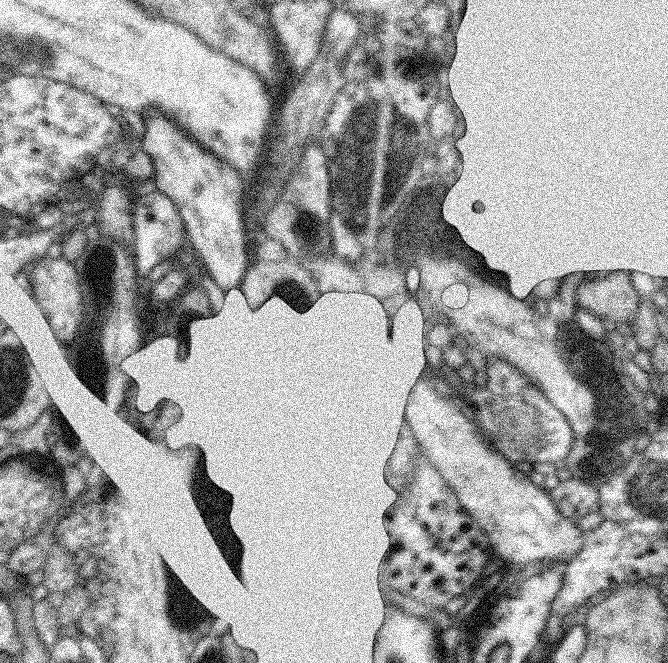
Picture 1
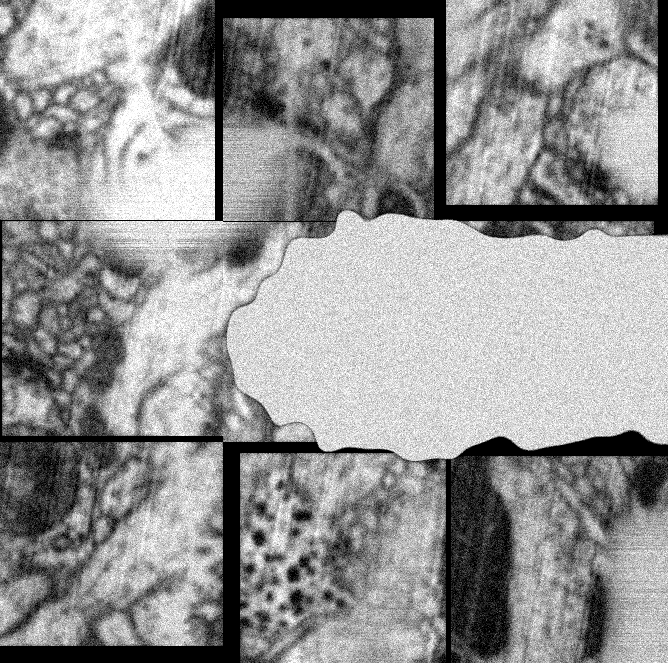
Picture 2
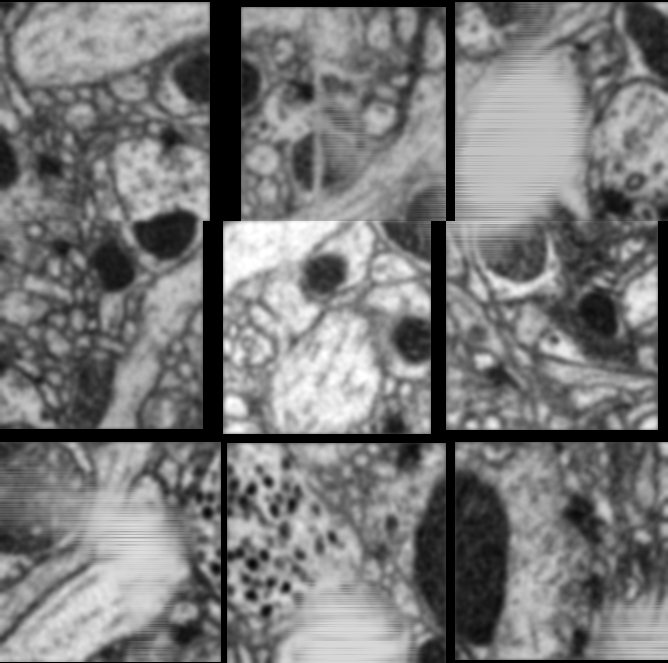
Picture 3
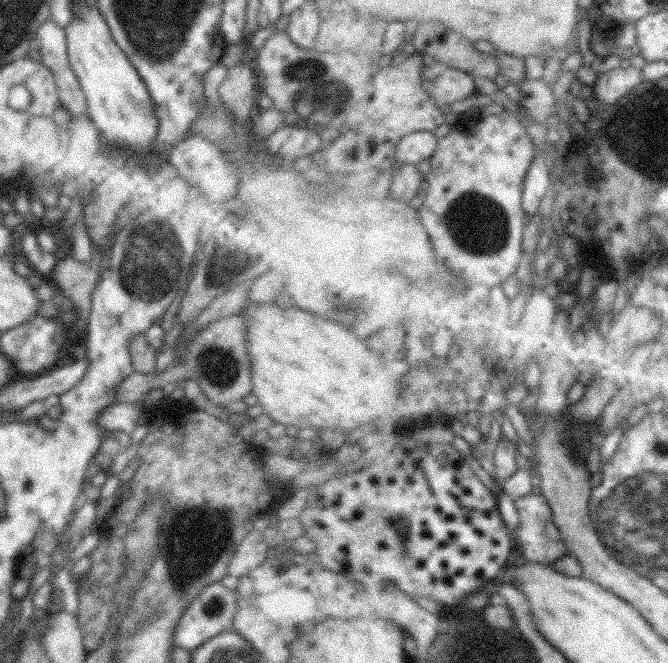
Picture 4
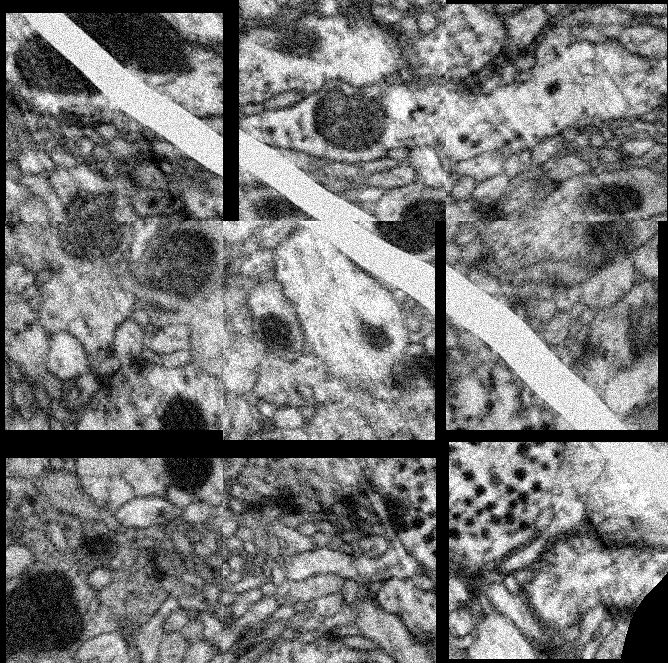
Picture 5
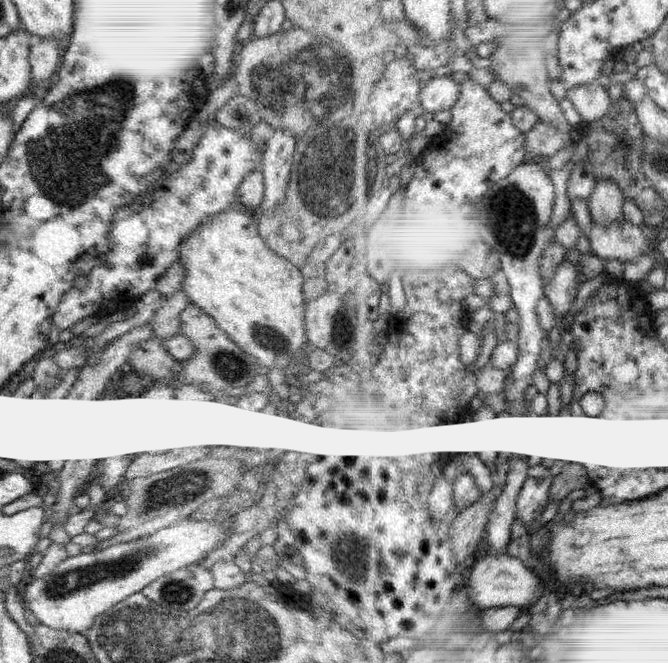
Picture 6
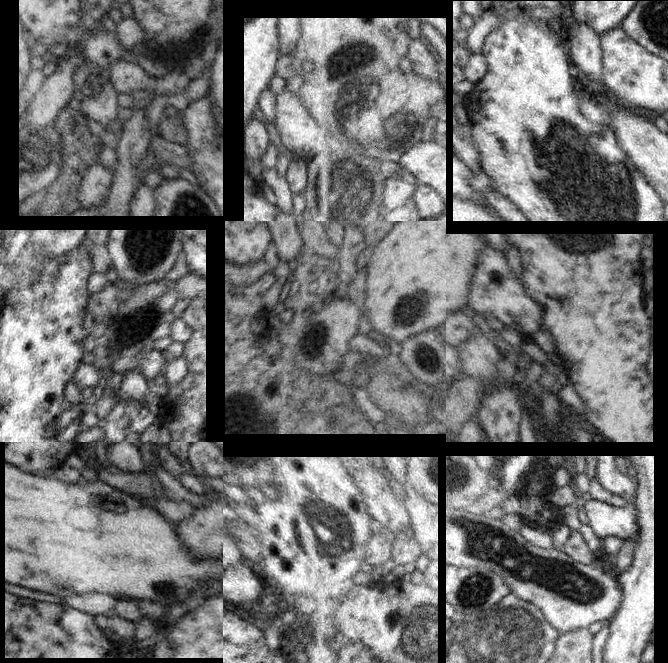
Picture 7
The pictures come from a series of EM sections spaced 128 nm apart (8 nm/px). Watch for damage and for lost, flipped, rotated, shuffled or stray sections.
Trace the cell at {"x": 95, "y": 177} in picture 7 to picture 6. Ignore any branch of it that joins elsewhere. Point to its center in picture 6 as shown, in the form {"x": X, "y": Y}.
{"x": 607, "y": 203}

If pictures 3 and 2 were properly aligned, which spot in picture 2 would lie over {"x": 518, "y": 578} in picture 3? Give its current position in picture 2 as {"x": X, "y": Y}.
{"x": 527, "y": 593}

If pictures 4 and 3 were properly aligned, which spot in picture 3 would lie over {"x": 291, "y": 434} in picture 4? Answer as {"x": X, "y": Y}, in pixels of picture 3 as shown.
{"x": 357, "y": 429}

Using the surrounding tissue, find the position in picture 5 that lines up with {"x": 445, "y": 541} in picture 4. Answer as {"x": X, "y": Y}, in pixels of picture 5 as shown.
{"x": 483, "y": 517}

